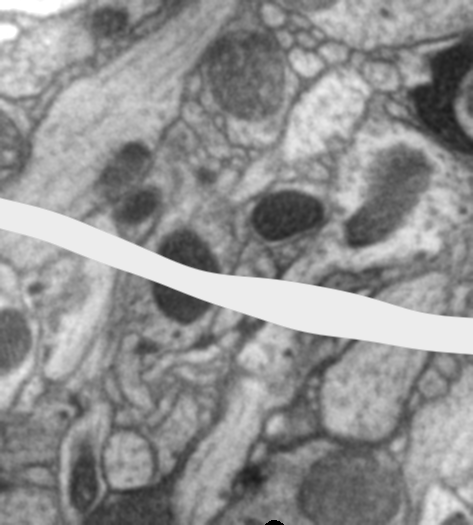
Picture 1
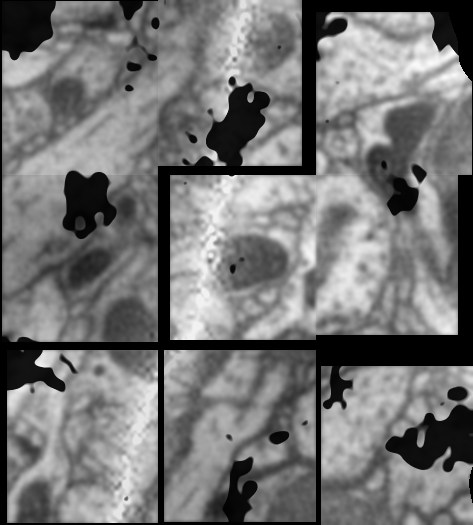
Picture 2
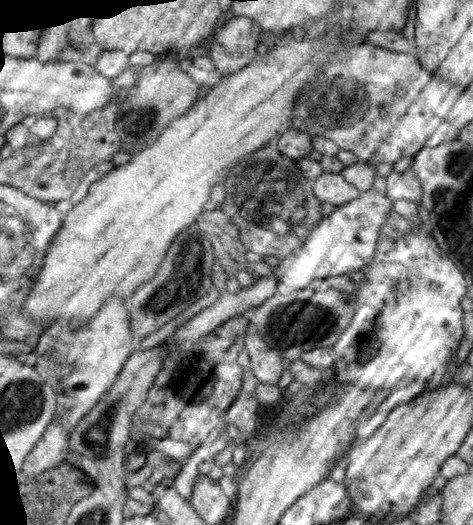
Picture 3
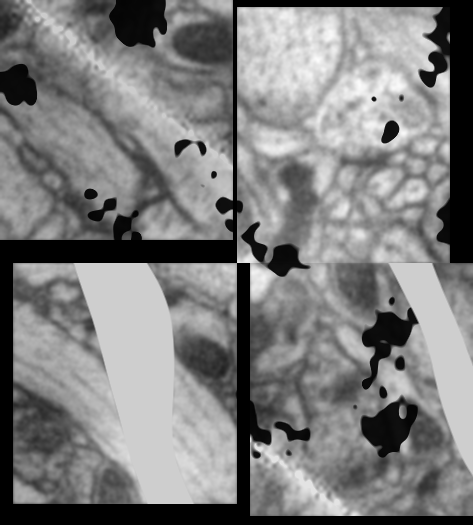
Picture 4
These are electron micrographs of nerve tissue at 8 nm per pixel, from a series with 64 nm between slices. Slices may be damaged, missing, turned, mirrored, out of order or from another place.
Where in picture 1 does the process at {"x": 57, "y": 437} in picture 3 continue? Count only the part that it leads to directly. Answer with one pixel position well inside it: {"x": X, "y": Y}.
{"x": 34, "y": 389}

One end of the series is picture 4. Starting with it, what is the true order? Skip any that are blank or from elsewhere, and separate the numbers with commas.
4, 3, 2, 1

